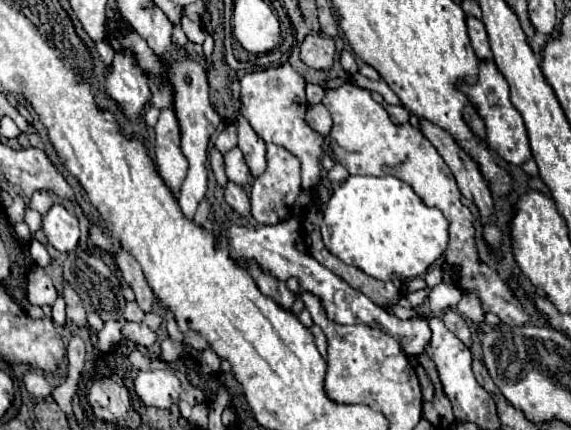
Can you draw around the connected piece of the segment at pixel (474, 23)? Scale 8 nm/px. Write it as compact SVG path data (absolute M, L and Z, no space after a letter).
M467 16L467 32L469 32L469 38L471 38L471 44L475 48L475 54L479 58L487 58L487 60L493 60L493 54L491 54L491 48L489 48L489 38L487 38L487 32L485 32L485 26L479 18L473 18L473 16Z

